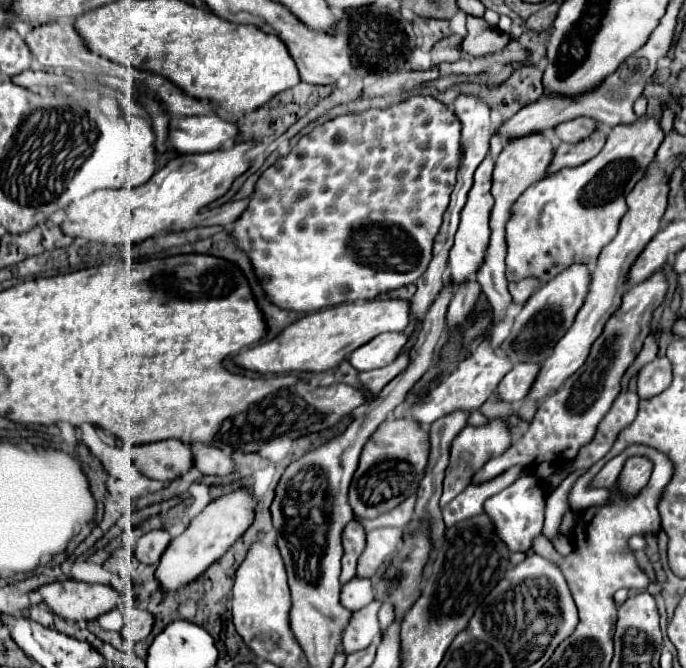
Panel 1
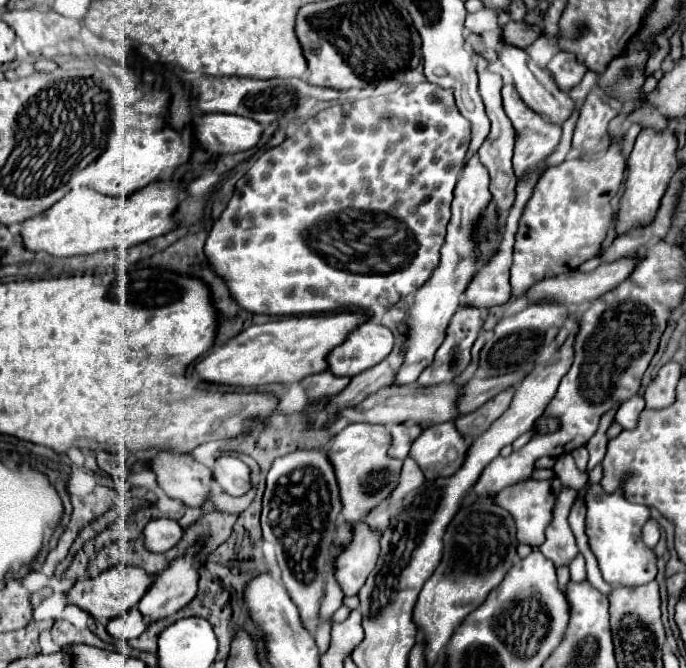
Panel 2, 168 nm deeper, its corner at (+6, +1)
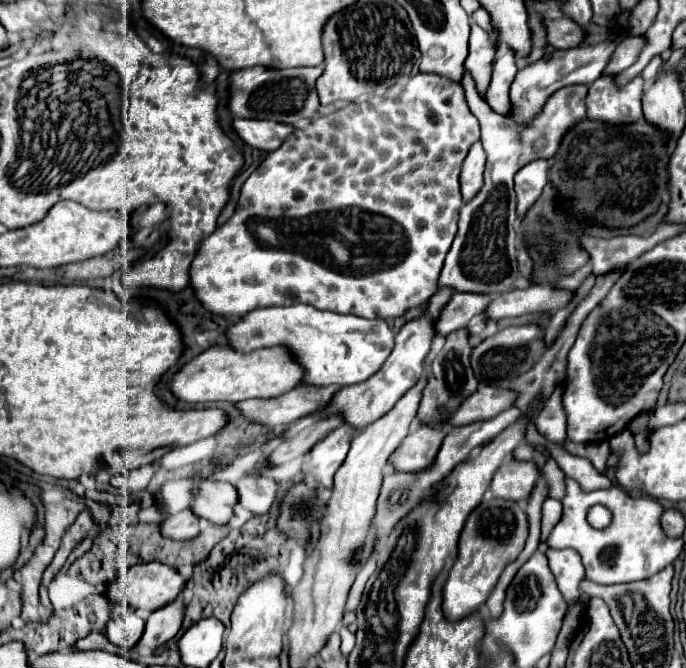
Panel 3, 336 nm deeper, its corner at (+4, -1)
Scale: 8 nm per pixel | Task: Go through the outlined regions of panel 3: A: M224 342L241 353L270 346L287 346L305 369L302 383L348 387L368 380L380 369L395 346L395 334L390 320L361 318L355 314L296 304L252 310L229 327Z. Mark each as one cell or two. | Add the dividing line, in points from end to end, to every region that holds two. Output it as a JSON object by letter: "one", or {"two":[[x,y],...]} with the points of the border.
{"A":"one"}

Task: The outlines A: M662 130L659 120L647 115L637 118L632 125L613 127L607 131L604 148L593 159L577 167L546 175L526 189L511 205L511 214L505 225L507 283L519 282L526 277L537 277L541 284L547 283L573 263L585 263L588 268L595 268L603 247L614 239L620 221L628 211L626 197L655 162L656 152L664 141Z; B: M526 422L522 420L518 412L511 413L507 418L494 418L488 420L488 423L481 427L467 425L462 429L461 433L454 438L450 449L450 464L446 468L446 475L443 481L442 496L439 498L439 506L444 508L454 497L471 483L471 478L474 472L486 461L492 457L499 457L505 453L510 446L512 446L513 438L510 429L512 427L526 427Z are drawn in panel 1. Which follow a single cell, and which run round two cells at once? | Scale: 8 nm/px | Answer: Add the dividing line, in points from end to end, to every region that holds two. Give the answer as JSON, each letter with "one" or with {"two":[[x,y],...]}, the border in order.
{"A":"one","B":"one"}

